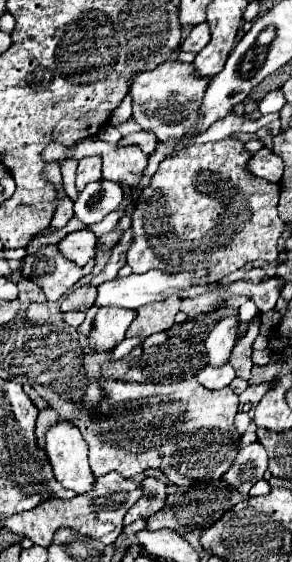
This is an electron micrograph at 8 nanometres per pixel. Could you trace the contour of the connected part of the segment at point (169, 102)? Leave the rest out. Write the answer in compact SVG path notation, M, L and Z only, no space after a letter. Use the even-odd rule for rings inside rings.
M166 61L152 71L134 73L130 81L132 119L146 131L152 131L160 143L174 143L182 139L198 123L198 105L206 91L208 79L194 77L192 63Z

